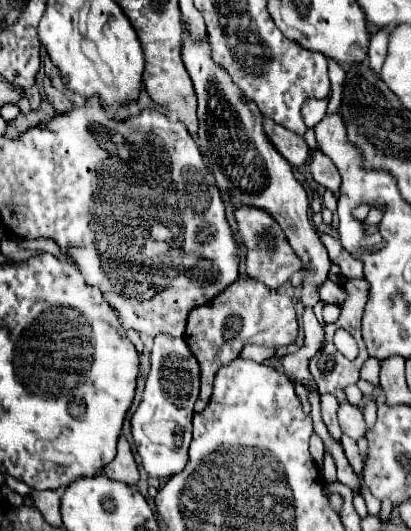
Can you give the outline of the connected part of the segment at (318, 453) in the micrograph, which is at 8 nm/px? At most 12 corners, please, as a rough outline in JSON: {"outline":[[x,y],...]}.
{"outline":[[318,435],[310,437],[310,453],[316,463],[324,461],[324,443]]}

